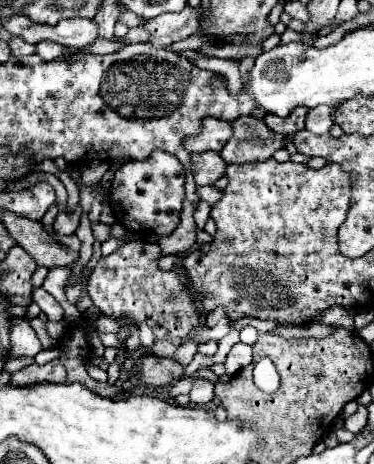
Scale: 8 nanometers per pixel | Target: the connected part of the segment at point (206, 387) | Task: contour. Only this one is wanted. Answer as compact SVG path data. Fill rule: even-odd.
M195 379L189 391L191 405L205 405L213 399L213 383L207 379Z

